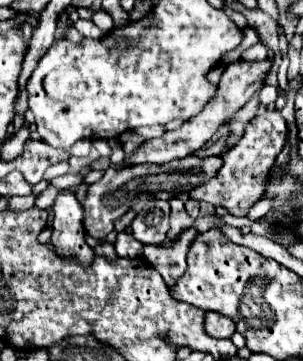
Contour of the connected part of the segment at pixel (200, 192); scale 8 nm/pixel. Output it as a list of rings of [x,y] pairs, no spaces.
[[[260,110],[258,116],[254,116],[246,126],[244,136],[228,152],[224,152],[224,166],[220,168],[220,174],[210,178],[206,184],[192,188],[190,198],[222,206],[236,217],[245,216],[266,192],[270,168],[284,146],[282,140],[286,142],[286,120],[282,114],[276,110]]]

